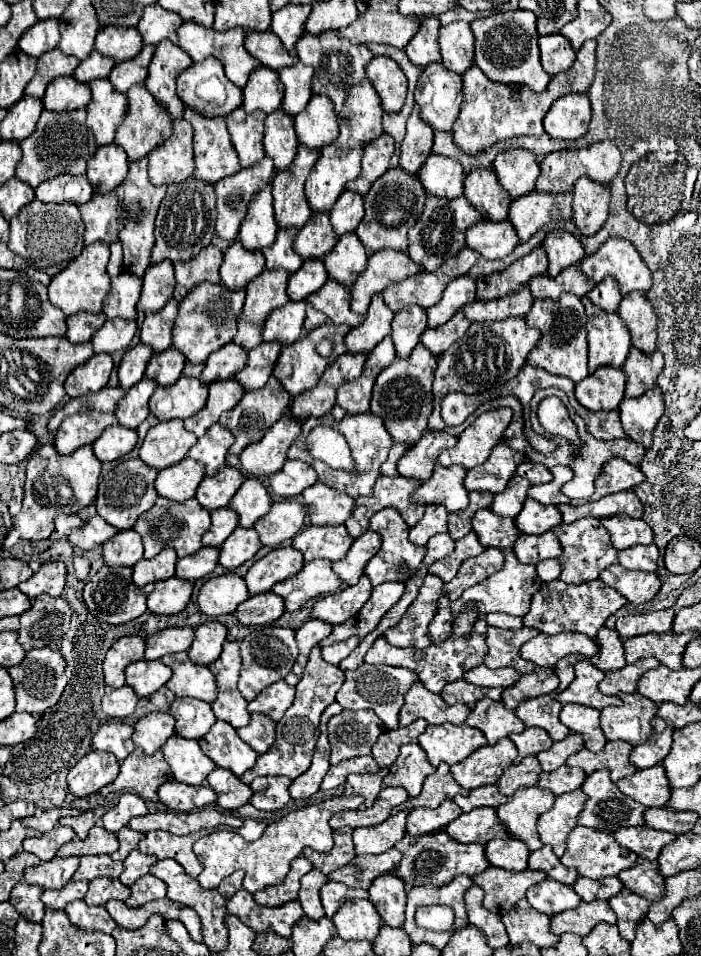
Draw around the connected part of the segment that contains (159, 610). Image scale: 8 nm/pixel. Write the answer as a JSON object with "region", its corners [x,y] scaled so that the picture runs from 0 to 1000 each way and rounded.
{"region":[[[245,603],[240,607],[225,607],[220,611],[220,619],[211,623],[211,636],[220,642],[251,642],[262,638],[262,634],[271,630],[277,611],[271,607]]]}

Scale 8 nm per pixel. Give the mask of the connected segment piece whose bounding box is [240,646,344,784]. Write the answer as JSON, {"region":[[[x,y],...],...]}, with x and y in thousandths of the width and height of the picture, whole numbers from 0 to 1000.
{"region":[[[448,676],[442,686],[439,686],[431,711],[422,718],[419,736],[408,743],[408,747],[397,755],[394,776],[385,780],[385,785],[379,789],[368,791],[362,803],[351,805],[342,812],[342,816],[348,820],[357,820],[368,812],[411,812],[414,816],[422,816],[428,810],[434,810],[439,805],[439,801],[442,801],[442,795],[445,795],[445,789],[448,789],[448,780],[454,776],[456,747],[462,745],[465,738],[471,738],[476,734],[476,728],[485,722],[488,713],[491,713],[491,703],[482,697],[474,697],[474,695],[462,692],[459,686],[456,686],[456,676]]]}

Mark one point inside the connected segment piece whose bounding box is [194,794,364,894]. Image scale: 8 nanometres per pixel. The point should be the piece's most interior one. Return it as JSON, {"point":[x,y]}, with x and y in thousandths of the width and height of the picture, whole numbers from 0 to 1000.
{"point":[379,901]}

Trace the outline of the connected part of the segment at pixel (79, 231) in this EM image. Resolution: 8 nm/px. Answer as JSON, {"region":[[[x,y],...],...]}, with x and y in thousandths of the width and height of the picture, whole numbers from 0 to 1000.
{"region":[[[46,209],[14,230],[14,251],[11,259],[31,268],[43,280],[51,280],[68,289],[88,285],[106,270],[114,268],[120,259],[120,234],[108,213],[63,213]]]}

